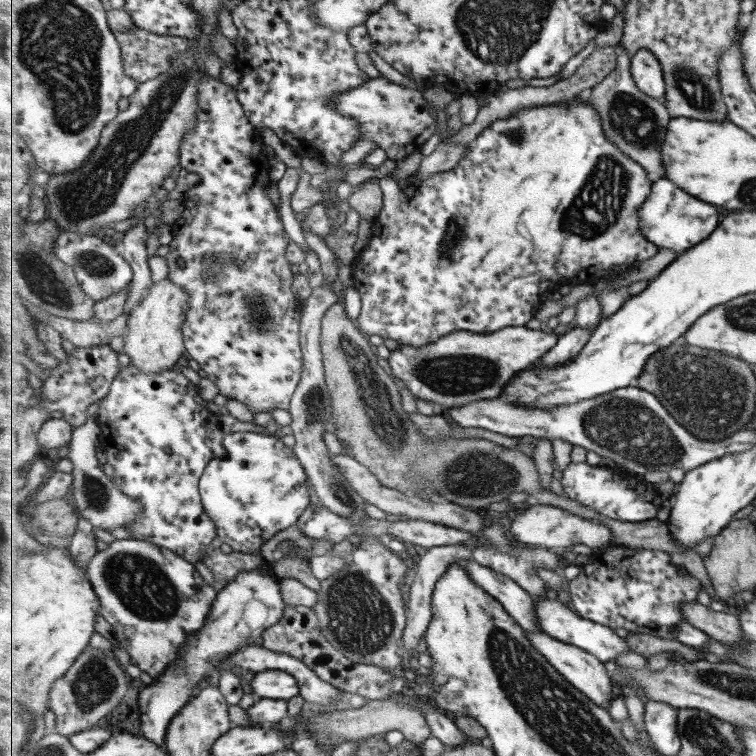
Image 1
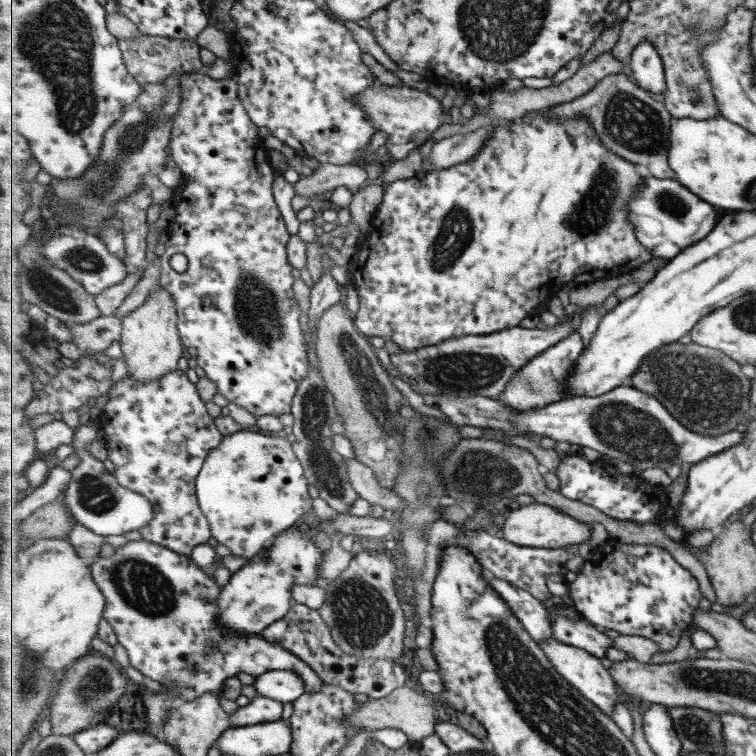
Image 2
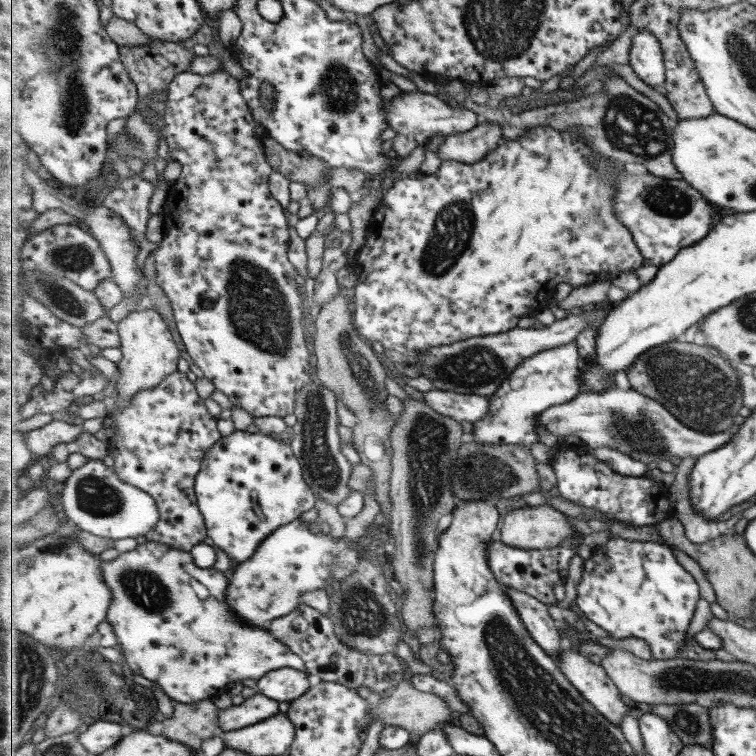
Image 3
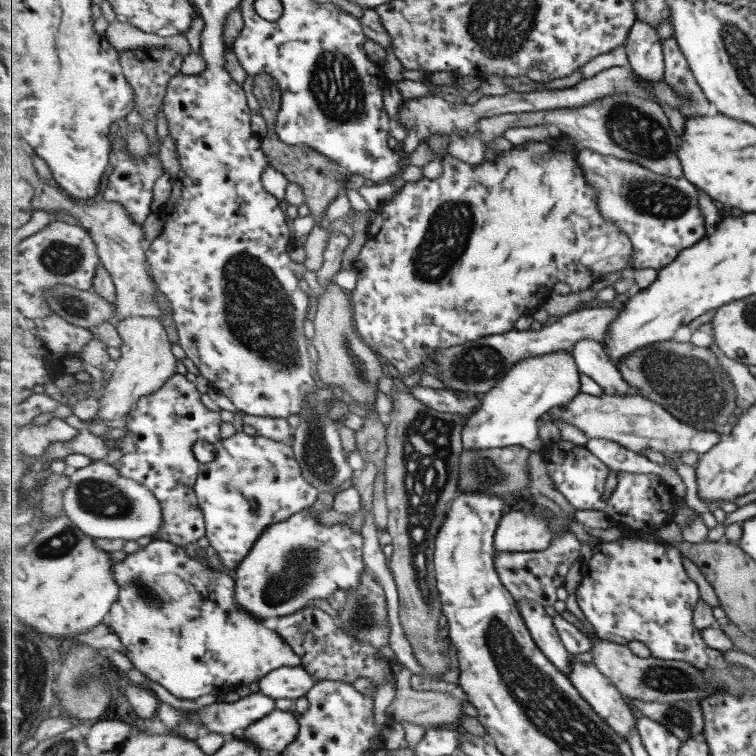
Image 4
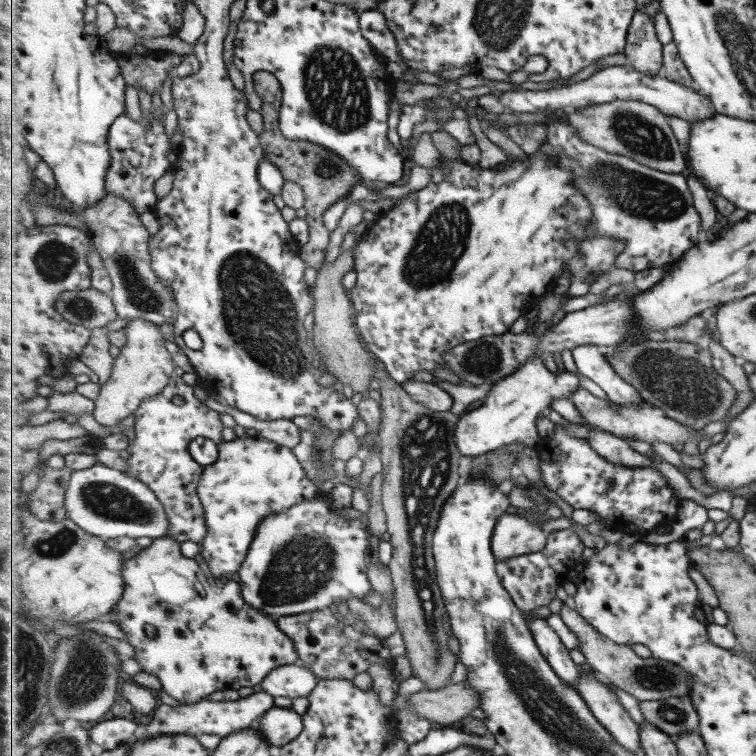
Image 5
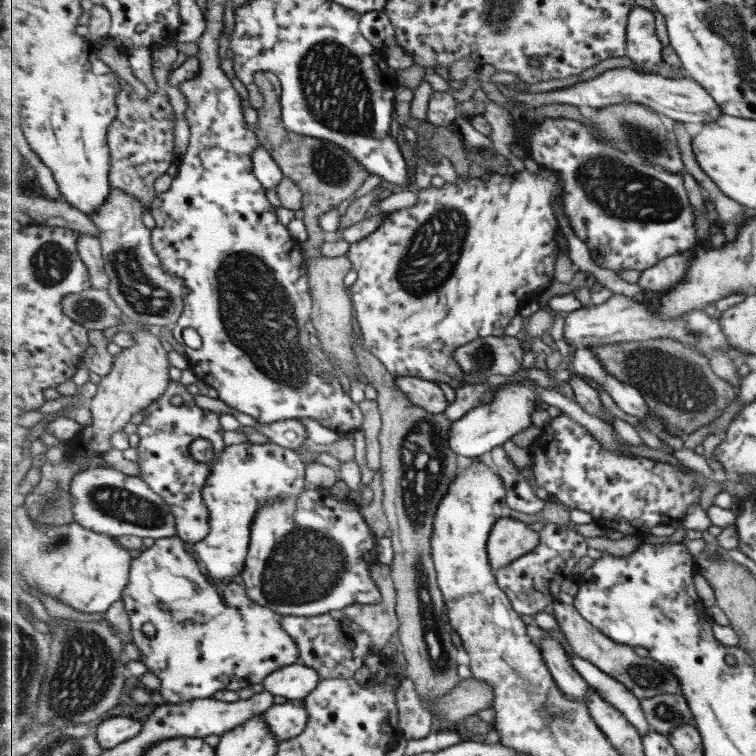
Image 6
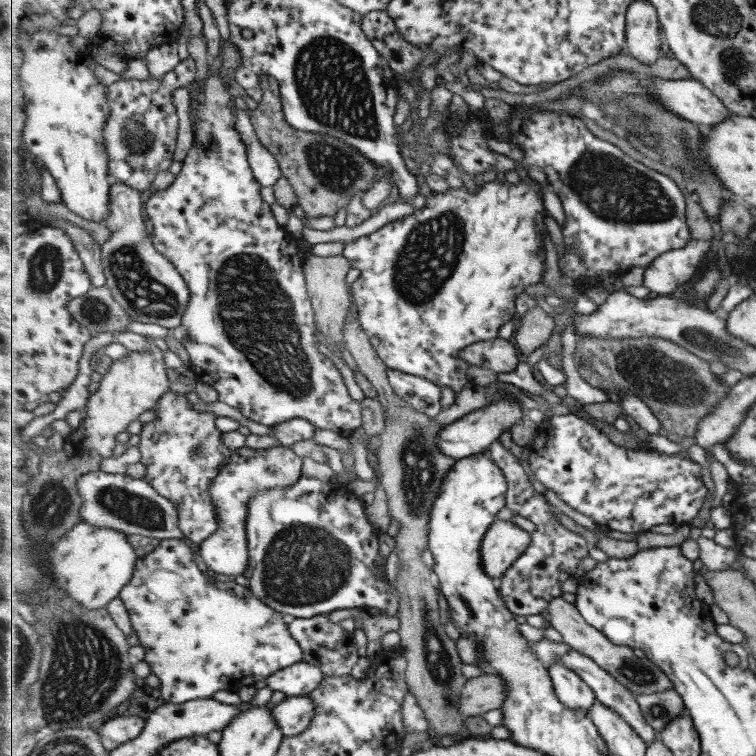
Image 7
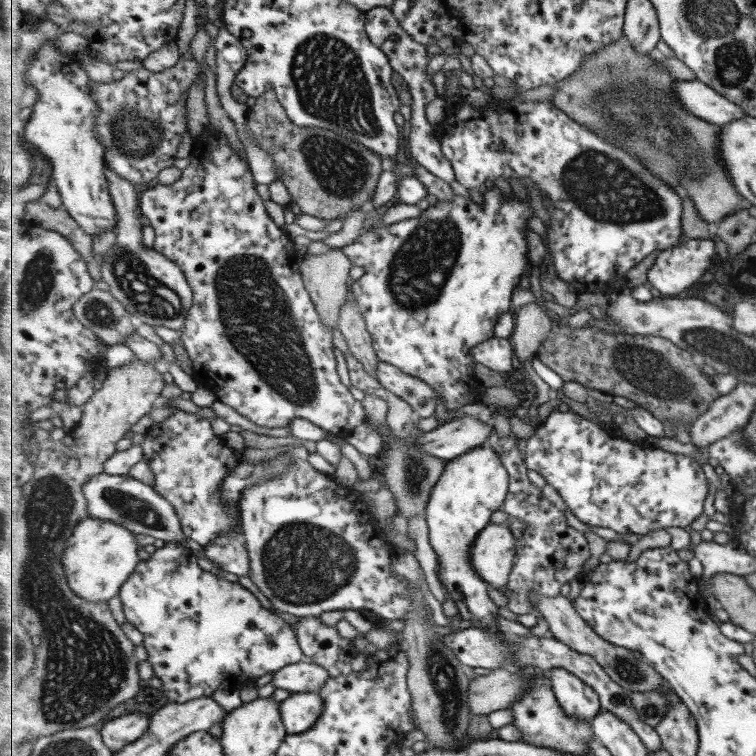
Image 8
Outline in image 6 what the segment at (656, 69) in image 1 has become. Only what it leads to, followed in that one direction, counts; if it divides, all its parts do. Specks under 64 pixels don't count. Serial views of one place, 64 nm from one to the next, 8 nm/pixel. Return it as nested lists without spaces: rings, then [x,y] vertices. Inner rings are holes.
[[[643,6],[632,7],[628,24],[626,55],[638,66],[649,70],[664,60],[663,42],[655,30],[655,12]]]

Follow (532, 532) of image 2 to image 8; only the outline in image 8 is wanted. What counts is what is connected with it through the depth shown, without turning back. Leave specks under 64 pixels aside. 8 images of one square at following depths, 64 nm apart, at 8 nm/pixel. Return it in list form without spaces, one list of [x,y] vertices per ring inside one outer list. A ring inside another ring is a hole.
[[[489,523],[477,537],[472,552],[473,568],[495,590],[505,593],[515,564],[515,538],[507,523]]]

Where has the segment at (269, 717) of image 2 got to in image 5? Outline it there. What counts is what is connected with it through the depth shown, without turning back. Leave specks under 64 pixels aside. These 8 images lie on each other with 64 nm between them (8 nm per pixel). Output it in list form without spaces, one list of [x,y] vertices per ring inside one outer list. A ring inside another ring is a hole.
[[[263,690],[248,697],[241,697],[236,701],[203,699],[196,703],[184,703],[178,706],[161,704],[153,712],[153,718],[146,726],[143,737],[138,740],[145,741],[157,736],[179,734],[193,734],[195,737],[197,734],[215,734],[221,737],[228,737],[236,731],[254,726],[273,707],[275,707],[275,697]]]

